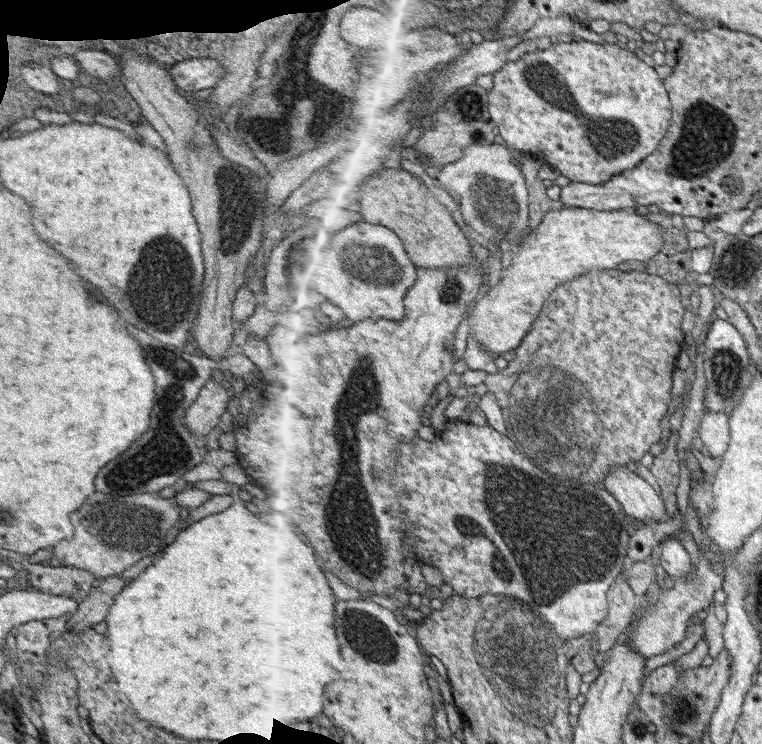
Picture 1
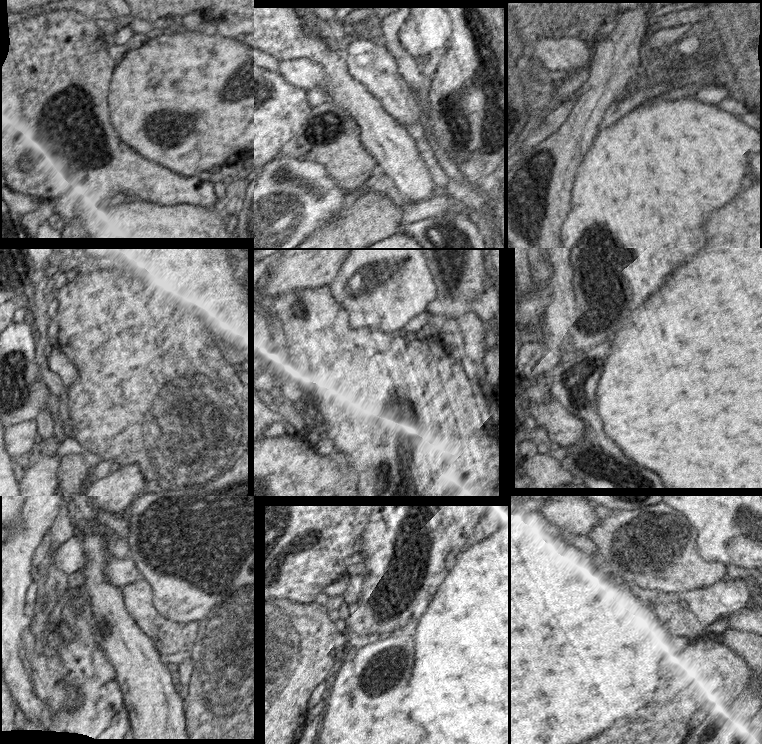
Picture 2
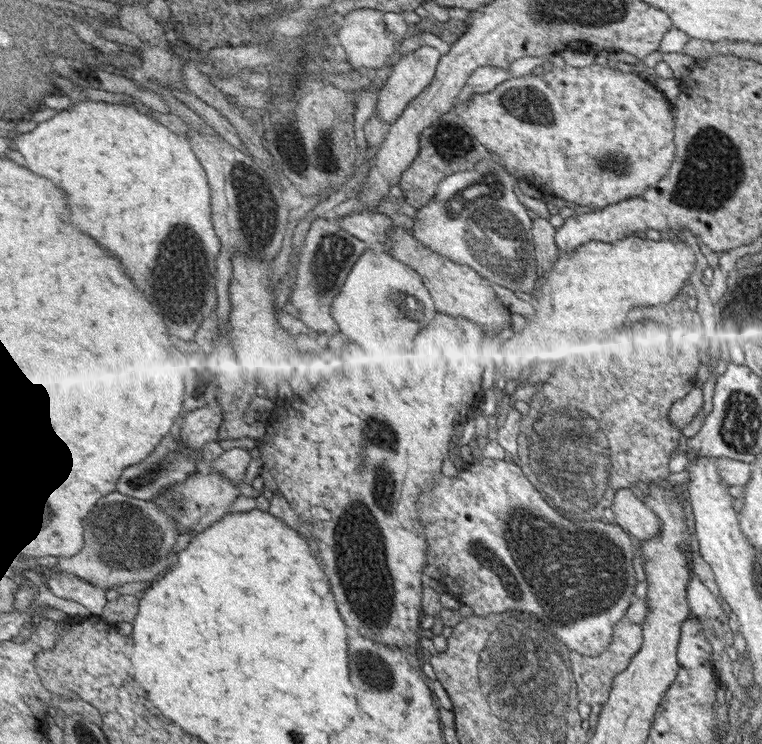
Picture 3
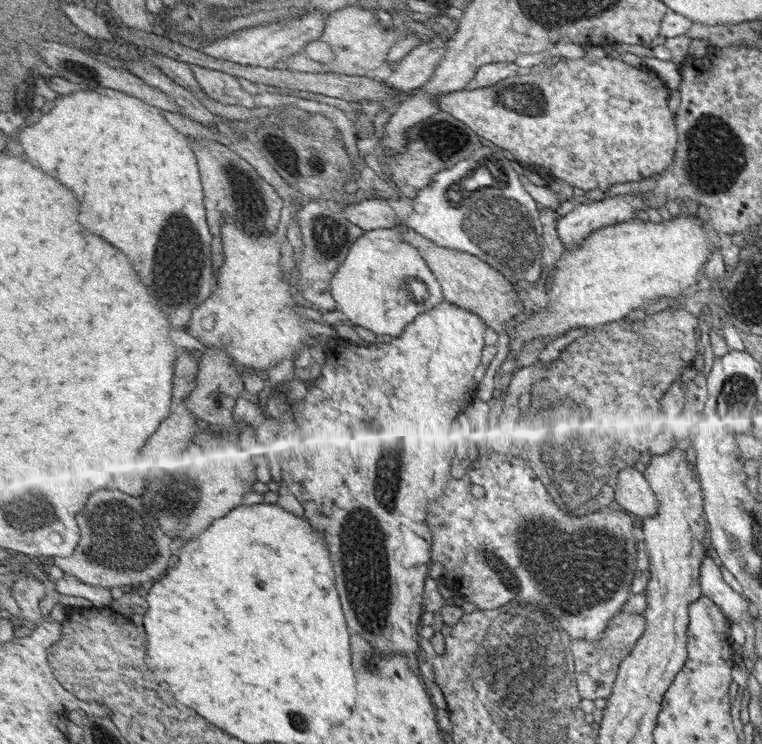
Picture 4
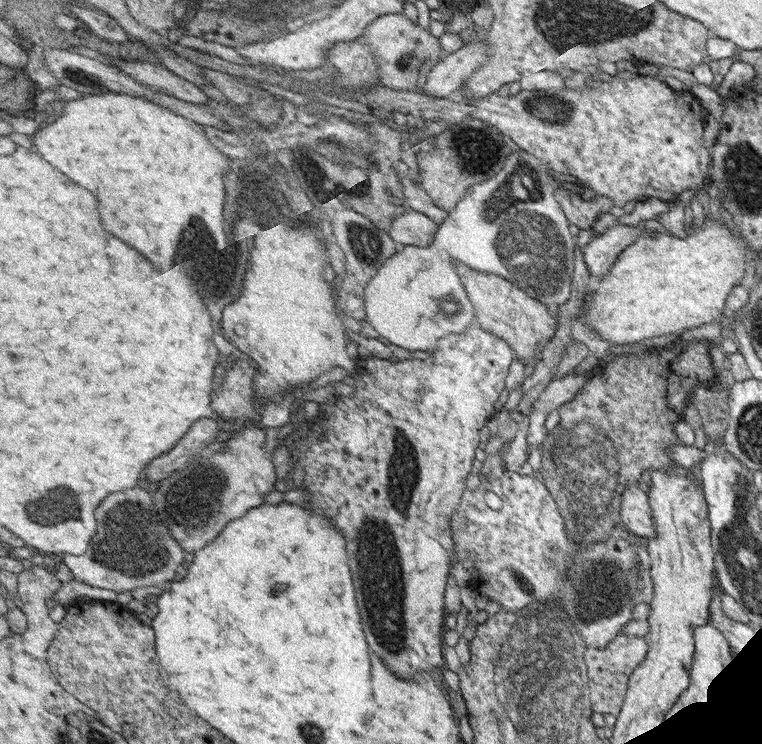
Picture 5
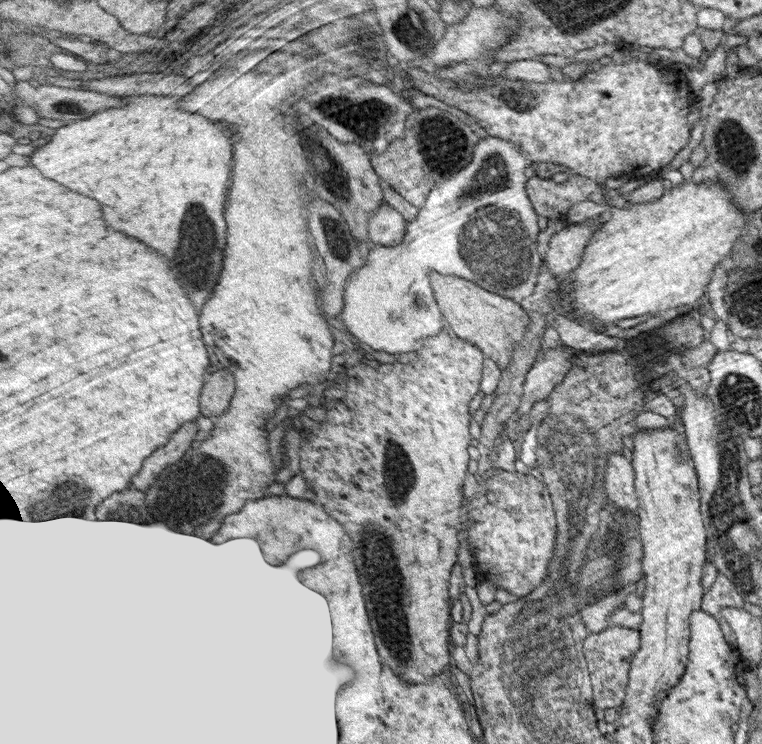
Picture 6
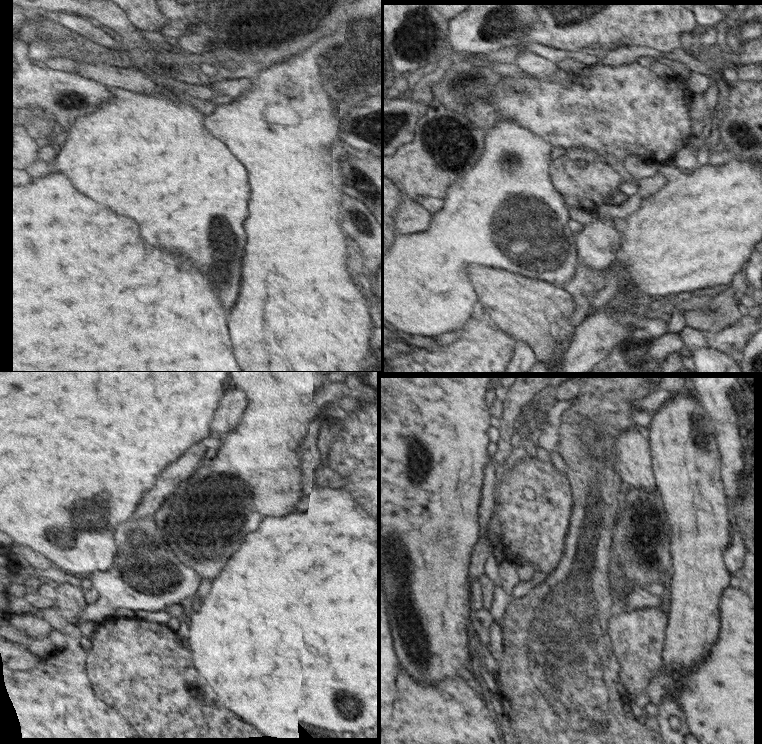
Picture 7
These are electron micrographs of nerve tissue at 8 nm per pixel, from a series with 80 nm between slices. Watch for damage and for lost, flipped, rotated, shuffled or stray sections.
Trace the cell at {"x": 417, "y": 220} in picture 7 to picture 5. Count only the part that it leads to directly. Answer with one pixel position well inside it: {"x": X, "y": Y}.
{"x": 413, "y": 229}

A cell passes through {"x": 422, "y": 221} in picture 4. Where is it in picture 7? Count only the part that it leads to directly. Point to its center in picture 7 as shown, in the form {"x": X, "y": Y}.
{"x": 507, "y": 215}

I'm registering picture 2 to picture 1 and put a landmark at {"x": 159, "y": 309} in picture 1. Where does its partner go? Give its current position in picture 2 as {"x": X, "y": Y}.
{"x": 601, "y": 316}

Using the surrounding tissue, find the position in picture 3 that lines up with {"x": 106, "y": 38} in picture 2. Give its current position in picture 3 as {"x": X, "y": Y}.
{"x": 676, "y": 72}

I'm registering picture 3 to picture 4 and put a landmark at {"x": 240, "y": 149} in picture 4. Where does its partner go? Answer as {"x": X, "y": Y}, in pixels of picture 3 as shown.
{"x": 256, "y": 154}

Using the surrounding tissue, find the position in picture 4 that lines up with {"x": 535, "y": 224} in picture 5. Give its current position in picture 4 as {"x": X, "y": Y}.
{"x": 508, "y": 209}

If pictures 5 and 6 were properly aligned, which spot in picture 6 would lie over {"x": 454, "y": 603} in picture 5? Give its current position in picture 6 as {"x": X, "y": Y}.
{"x": 452, "y": 596}

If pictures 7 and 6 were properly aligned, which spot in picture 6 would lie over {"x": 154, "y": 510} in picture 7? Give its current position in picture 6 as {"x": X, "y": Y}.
{"x": 143, "y": 493}

